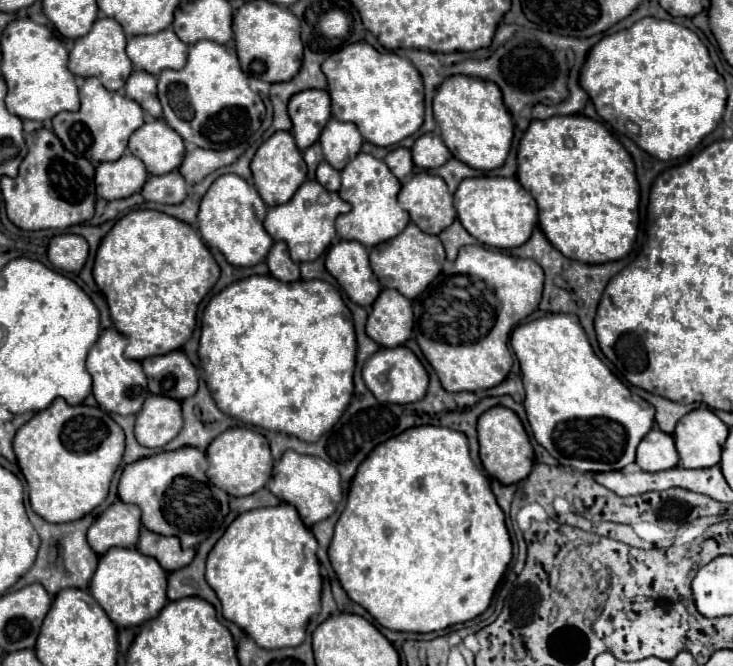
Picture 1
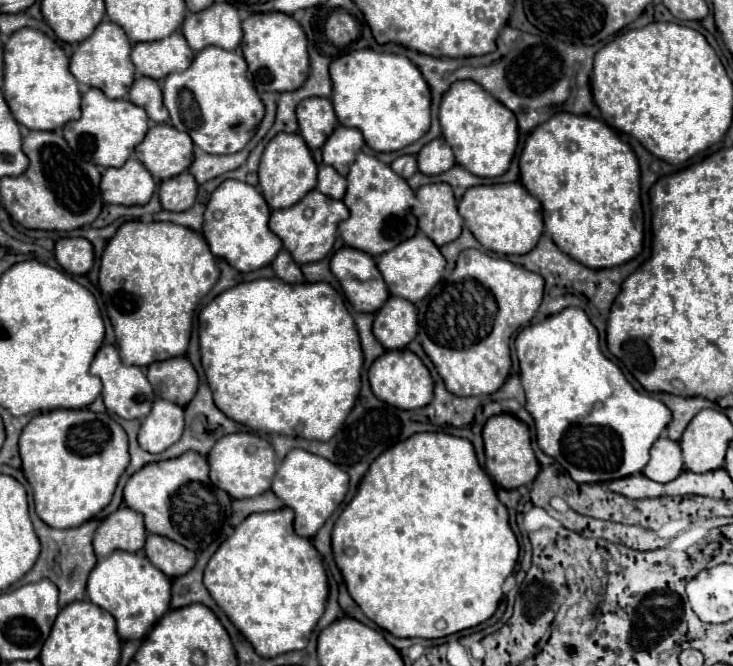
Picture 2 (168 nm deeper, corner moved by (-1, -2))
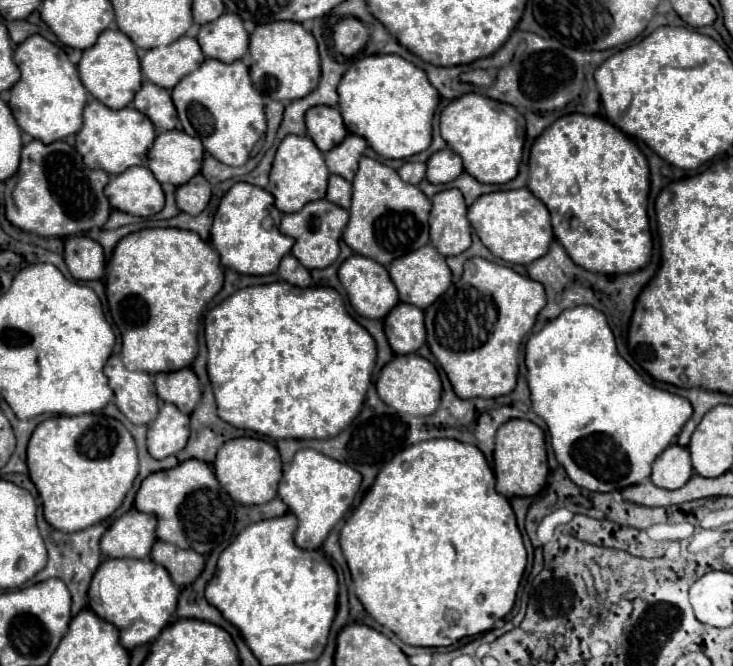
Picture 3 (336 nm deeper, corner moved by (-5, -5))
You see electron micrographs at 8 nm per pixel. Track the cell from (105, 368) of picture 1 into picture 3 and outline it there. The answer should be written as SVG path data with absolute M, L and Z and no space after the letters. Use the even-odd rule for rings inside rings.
M112 355L104 367L108 385L114 391L116 407L136 425L148 425L158 415L158 399L152 375L128 371L118 355Z

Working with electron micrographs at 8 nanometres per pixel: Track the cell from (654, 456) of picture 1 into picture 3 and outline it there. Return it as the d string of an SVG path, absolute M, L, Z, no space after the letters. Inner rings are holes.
M670 445L652 465L652 483L662 489L680 489L692 477L690 453L686 447Z

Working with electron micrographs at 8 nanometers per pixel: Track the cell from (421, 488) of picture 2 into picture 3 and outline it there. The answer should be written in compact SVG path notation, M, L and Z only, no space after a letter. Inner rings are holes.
M430 439L424 443L409 445L387 461L384 464L384 471L380 471L376 483L370 487L358 509L346 519L340 531L340 545L350 567L352 581L356 585L356 595L364 605L364 609L368 611L368 615L376 619L380 625L394 631L402 641L418 647L446 647L448 639L442 635L442 631L452 625L466 627L468 635L480 635L488 631L496 621L504 619L512 611L516 601L516 591L526 569L526 549L522 543L522 533L516 525L516 517L508 503L508 497L500 495L494 489L494 472L486 463L484 453L478 447L460 443L456 439Z

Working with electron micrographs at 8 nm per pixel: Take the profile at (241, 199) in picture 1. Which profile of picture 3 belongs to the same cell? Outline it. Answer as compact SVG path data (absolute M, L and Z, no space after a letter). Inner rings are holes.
M236 183L222 197L210 235L210 243L220 253L222 265L242 275L268 275L276 271L282 257L290 253L294 245L292 237L278 231L280 219L282 213L276 209L270 191L250 183Z

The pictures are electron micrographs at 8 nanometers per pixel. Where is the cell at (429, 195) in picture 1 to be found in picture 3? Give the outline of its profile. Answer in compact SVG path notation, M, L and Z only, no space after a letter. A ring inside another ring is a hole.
M458 189L434 195L430 211L430 243L444 257L464 253L472 243L472 229L466 219L466 203Z

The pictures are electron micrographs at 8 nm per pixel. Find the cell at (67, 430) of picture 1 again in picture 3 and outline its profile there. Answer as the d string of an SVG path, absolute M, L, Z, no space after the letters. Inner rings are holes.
M102 413L50 417L34 429L28 443L28 475L38 487L44 519L64 533L108 519L122 505L138 472L136 443L130 431Z

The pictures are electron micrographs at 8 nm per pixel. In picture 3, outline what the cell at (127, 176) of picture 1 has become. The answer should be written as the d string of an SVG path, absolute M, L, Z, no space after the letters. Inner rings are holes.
M142 165L130 167L122 175L112 177L106 195L114 209L138 217L156 215L164 207L162 185L156 181L152 171Z

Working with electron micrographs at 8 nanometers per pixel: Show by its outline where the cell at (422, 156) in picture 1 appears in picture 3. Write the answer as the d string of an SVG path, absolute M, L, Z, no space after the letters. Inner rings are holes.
M442 149L438 153L434 153L428 161L428 173L426 179L434 185L440 183L450 183L454 181L460 173L462 173L462 159L460 155L456 155L452 149Z

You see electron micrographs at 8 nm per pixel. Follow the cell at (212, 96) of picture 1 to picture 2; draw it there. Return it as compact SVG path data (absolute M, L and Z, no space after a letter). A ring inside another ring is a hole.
M206 46L196 52L188 70L166 76L164 106L170 112L172 126L188 132L192 142L208 154L232 154L242 150L264 118L264 104L246 78L244 56L218 46Z

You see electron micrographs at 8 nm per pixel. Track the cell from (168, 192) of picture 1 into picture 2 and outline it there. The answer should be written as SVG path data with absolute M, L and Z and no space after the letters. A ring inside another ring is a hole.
M182 172L174 178L168 178L160 182L158 186L158 198L164 210L172 212L184 212L188 210L196 200L196 180L190 172Z

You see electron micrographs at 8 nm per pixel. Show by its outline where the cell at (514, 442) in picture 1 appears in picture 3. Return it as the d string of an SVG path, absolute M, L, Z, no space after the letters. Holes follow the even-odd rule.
M510 419L500 425L496 433L496 449L494 449L494 473L496 473L496 491L506 497L530 497L536 495L550 473L546 461L546 445L544 431L532 421Z

